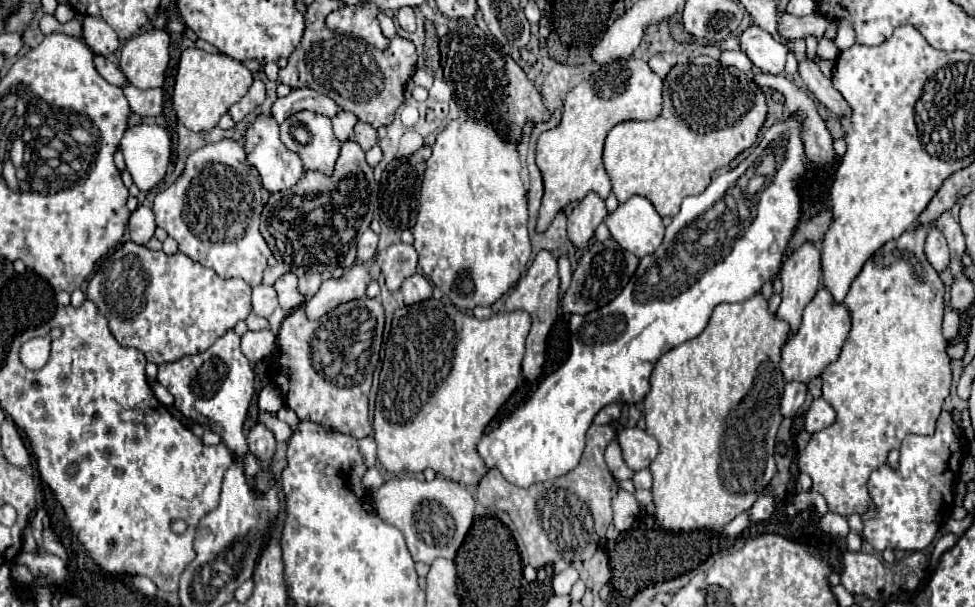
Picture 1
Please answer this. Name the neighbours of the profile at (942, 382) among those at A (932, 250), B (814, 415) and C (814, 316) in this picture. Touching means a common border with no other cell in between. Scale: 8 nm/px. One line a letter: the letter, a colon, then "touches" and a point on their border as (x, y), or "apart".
A: touches (926, 254)
B: touches (834, 411)
C: touches (844, 342)

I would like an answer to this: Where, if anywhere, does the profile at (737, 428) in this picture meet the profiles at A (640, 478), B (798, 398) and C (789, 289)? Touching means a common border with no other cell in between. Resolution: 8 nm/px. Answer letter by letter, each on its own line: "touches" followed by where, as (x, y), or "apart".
A: touches (652, 479)
B: touches (781, 401)
C: touches (785, 320)

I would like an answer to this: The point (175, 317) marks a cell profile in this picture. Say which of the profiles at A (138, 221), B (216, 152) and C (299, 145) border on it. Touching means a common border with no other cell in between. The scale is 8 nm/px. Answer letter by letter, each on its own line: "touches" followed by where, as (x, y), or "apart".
A: touches (135, 243)
B: touches (214, 269)
C: apart

